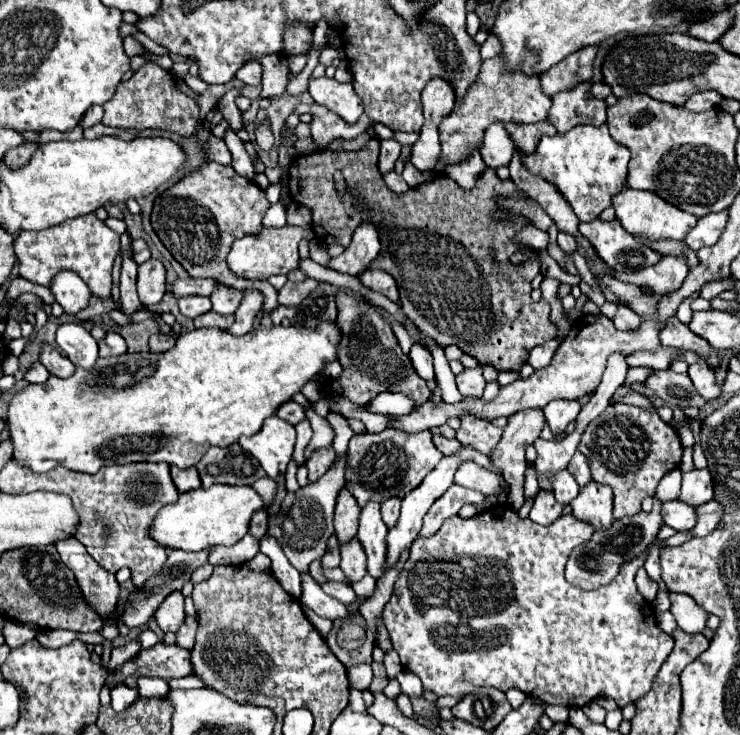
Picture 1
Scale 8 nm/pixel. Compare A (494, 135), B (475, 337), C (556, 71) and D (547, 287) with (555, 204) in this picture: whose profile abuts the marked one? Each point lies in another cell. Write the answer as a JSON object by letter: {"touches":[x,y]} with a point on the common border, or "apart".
{"A":{"touches":[511,158]},"B":{"touches":[518,187]},"C":"apart","D":"apart"}

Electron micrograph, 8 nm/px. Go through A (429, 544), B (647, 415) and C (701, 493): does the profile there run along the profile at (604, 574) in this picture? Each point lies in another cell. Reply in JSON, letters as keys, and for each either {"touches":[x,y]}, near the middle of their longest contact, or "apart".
{"A":{"touches":[602,585]},"B":{"touches":[628,515]},"C":"apart"}

